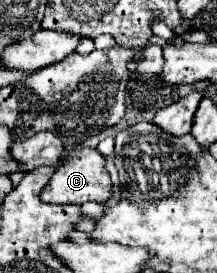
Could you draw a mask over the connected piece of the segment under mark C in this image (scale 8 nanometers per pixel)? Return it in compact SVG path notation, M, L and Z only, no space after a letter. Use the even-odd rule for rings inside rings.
M91 147L69 151L63 163L53 173L51 181L41 191L41 199L45 203L59 203L59 205L61 203L87 203L87 201L105 203L113 195L113 185L109 179L109 171L105 169L105 161L107 159L97 149L91 149Z

